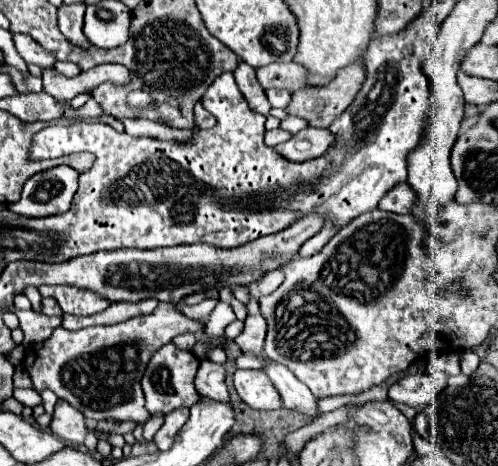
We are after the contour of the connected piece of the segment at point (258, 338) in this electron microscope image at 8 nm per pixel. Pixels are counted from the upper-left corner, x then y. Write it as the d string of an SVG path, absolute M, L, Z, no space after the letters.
M248 316L244 320L242 334L234 342L242 348L242 352L260 354L264 346L264 336L266 336L266 320L262 316Z

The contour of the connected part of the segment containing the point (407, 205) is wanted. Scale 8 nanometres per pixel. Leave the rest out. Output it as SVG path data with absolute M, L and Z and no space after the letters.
M406 182L406 184L396 184L396 188L392 188L392 192L388 192L388 196L384 196L384 200L380 200L378 206L388 212L408 214L412 212L412 200L416 200L416 196L412 196L412 188L408 188Z

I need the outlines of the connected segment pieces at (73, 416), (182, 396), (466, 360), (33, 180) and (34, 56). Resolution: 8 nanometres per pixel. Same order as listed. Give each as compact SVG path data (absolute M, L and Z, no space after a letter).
M58 400L54 416L52 416L52 424L50 430L66 440L66 442L74 442L74 444L82 444L88 430L86 430L86 418L82 416L80 410L72 408L68 402Z
M174 344L162 346L152 356L152 360L150 360L150 364L144 372L144 378L142 378L142 390L144 390L144 396L146 396L148 412L166 416L168 412L174 412L180 406L190 408L192 404L196 404L198 398L200 398L196 394L196 388L194 388L194 376L196 376L198 366L200 366L200 362L194 354L184 352L184 350L176 348Z
M464 350L464 352L460 352L460 356L462 356L462 374L470 378L476 372L476 368L478 368L480 358L476 356L474 350Z
M54 166L50 170L30 176L24 184L20 202L10 204L8 210L28 216L46 218L52 214L66 212L72 196L78 190L78 172L70 166Z
M16 34L16 36L14 36L14 44L16 44L18 54L24 58L24 62L38 65L41 68L53 66L54 62L56 62L56 60L54 60L46 50L42 50L30 36Z

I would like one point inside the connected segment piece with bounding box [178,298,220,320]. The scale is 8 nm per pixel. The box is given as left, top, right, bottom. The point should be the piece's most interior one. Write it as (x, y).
(201, 311)

